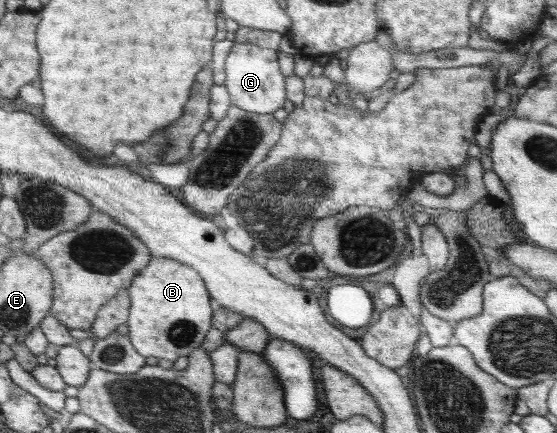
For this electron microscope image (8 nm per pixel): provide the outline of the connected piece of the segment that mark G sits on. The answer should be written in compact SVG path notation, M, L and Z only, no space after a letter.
M236 43L232 46L232 50L226 57L226 80L224 86L230 95L231 104L235 107L243 109L245 112L253 112L258 114L273 114L284 107L286 100L286 76L281 73L278 64L277 49L261 49L256 45L248 43Z

